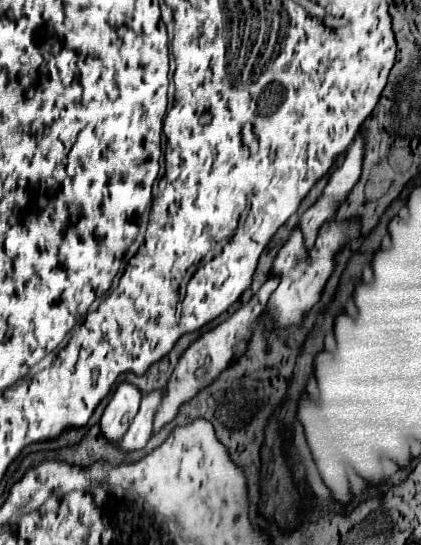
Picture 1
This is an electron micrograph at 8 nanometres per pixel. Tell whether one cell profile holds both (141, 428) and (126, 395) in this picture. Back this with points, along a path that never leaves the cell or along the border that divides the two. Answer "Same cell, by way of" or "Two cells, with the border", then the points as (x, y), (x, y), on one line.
Two cells, with the border (118, 443), (129, 430), (133, 419), (137, 416), (144, 396)

